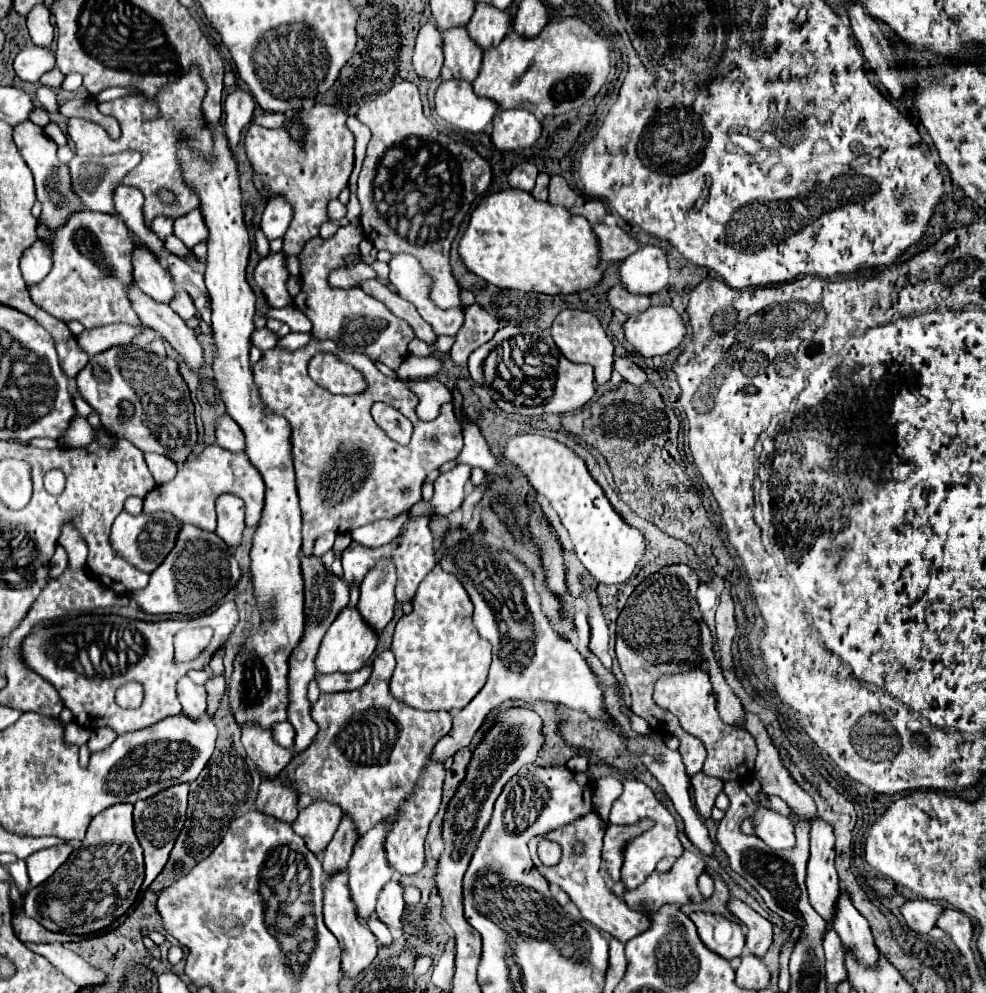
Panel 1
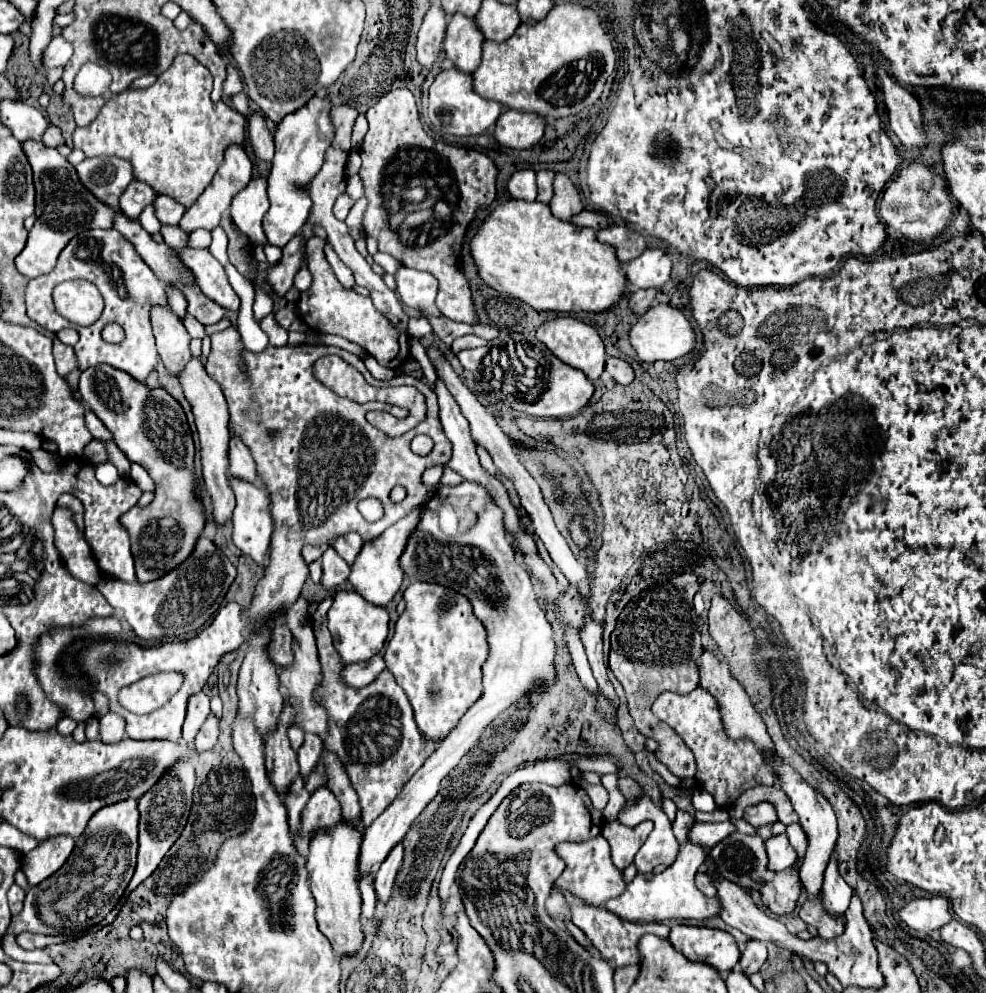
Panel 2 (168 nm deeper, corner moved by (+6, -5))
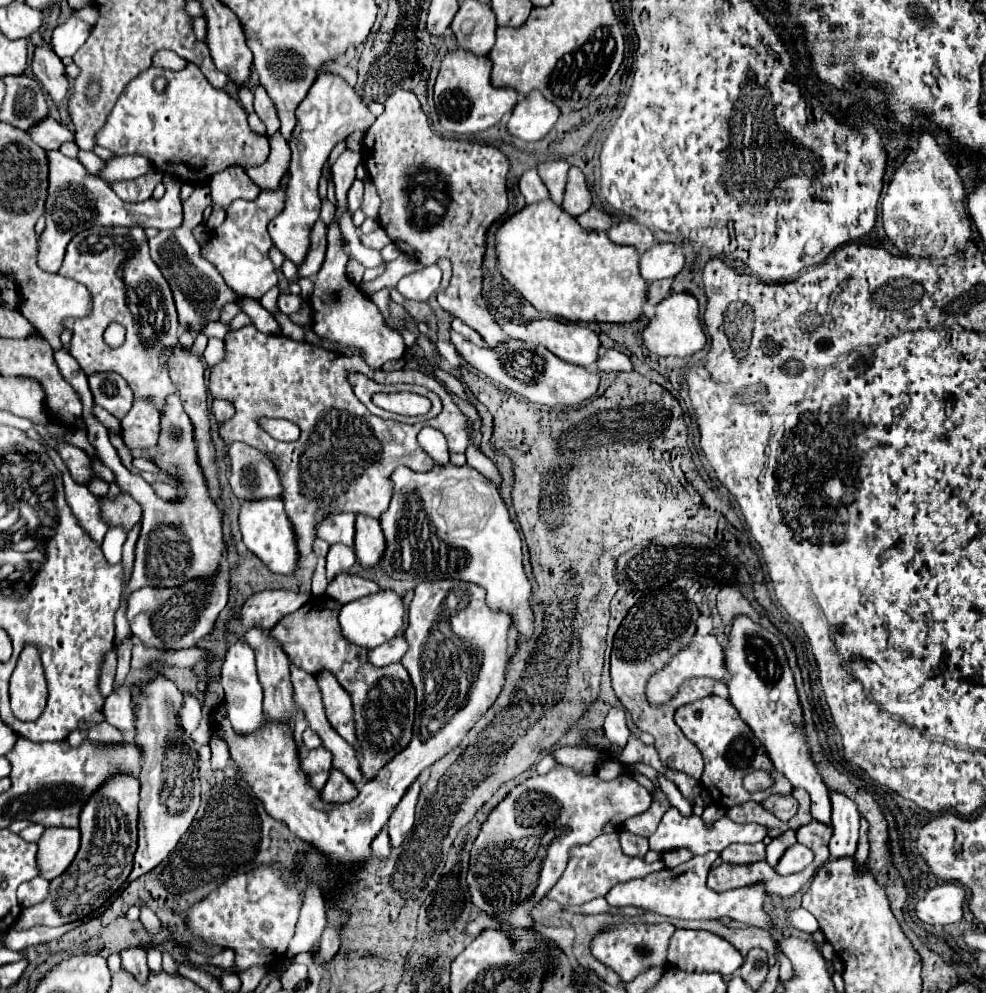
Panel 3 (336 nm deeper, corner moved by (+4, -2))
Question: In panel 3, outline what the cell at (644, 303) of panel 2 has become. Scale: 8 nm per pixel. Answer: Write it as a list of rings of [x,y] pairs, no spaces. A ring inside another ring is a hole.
[[[661,279],[661,281],[649,283],[649,303],[657,305],[665,297],[669,297],[671,295],[671,283],[673,283],[673,279]]]

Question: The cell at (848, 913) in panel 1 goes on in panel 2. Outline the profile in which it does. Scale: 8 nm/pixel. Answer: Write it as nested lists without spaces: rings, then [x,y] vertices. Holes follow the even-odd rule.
[[[831,858],[827,870],[825,870],[825,882],[821,890],[821,904],[825,912],[831,916],[845,916],[845,910],[849,908],[853,890],[845,884],[845,880],[837,872],[837,860]]]

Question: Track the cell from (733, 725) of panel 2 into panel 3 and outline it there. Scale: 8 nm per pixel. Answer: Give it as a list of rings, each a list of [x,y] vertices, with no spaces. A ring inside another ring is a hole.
[[[695,635],[685,649],[681,649],[677,655],[673,655],[669,665],[665,665],[659,673],[653,673],[647,681],[647,691],[645,691],[647,701],[651,705],[665,705],[667,701],[671,701],[675,697],[675,693],[679,691],[679,685],[691,677],[717,677],[719,681],[725,681],[727,671],[723,669],[723,647],[717,643],[717,639],[713,635],[707,635],[707,637]]]

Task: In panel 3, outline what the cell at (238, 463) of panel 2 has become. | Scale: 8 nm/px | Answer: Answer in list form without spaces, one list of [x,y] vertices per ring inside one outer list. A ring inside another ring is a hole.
[[[233,443],[229,447],[229,465],[229,485],[237,499],[257,501],[281,497],[283,487],[279,483],[279,473],[273,461],[261,451],[247,447],[243,443]]]

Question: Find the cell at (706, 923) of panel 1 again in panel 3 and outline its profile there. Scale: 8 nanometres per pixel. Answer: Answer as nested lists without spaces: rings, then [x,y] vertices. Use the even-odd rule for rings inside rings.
[[[677,929],[671,937],[671,943],[669,943],[669,965],[683,969],[683,971],[689,971],[689,973],[715,971],[721,975],[733,975],[743,965],[743,957],[731,943],[727,943],[725,939],[721,939],[709,931]]]

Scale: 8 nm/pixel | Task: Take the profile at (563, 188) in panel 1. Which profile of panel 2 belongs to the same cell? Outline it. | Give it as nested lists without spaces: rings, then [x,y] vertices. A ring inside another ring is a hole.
[[[557,174],[553,180],[553,198],[549,202],[549,208],[553,216],[559,220],[569,220],[571,216],[585,208],[577,188],[565,174]]]

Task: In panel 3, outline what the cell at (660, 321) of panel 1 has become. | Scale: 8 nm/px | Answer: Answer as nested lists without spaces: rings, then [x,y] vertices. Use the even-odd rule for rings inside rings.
[[[673,293],[665,301],[661,301],[655,309],[655,315],[651,317],[647,329],[643,331],[645,347],[651,353],[657,353],[661,357],[689,357],[697,351],[701,351],[707,343],[707,337],[703,333],[703,325],[699,319],[699,303],[689,293]]]

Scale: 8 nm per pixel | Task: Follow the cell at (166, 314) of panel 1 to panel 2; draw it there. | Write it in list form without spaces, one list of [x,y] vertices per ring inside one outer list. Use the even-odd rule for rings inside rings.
[[[193,356],[185,368],[177,374],[183,394],[187,402],[191,404],[197,432],[199,432],[199,442],[201,442],[201,464],[203,464],[203,480],[205,480],[205,490],[211,496],[211,518],[217,526],[225,526],[233,518],[233,508],[235,508],[235,496],[233,490],[229,488],[229,464],[227,464],[227,444],[229,444],[229,412],[227,412],[227,402],[221,392],[221,388],[207,376],[203,362]]]

